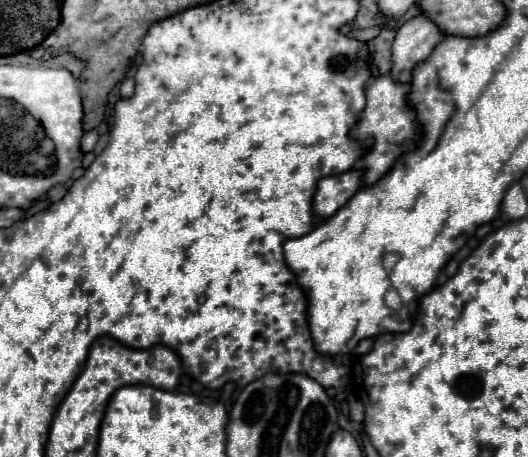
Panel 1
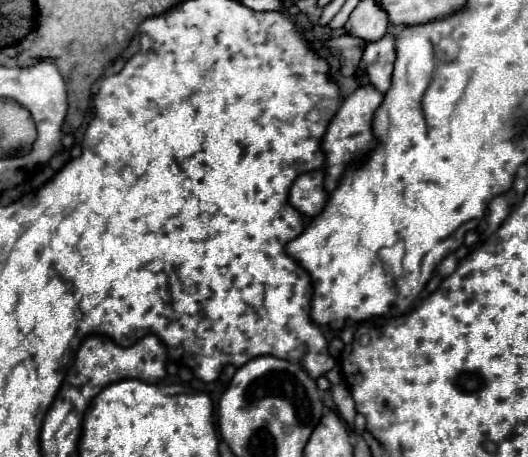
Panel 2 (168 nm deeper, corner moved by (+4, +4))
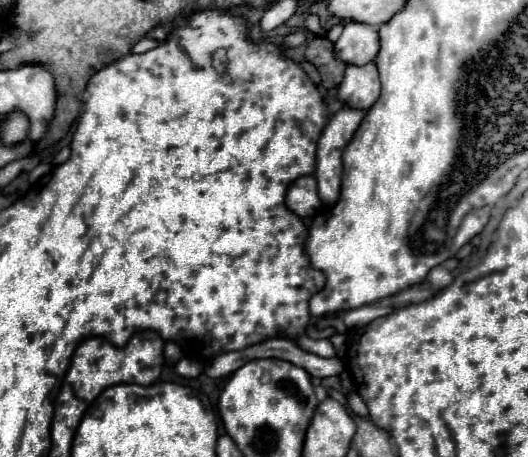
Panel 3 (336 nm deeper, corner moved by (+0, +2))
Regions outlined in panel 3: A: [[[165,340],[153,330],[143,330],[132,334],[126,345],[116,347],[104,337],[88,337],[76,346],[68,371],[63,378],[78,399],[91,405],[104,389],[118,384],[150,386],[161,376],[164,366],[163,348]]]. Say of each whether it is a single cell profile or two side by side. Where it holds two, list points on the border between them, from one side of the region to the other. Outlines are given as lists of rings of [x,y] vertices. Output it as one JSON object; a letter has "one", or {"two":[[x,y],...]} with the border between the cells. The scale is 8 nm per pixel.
{"A":"one"}

